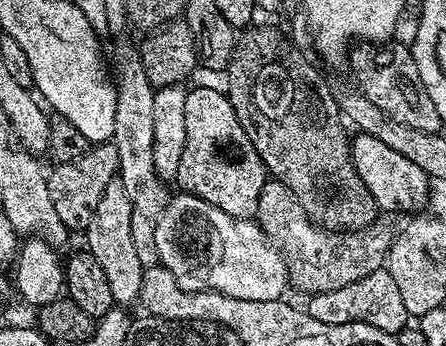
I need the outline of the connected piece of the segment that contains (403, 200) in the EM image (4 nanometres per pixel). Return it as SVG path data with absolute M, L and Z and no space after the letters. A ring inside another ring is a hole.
M356 134L351 137L352 165L366 184L366 190L374 198L377 209L388 212L396 212L401 208L404 214L416 214L428 204L428 184L430 177L424 173L422 166L410 162L403 154L397 154L395 150L390 150L386 142L378 142L378 138Z

